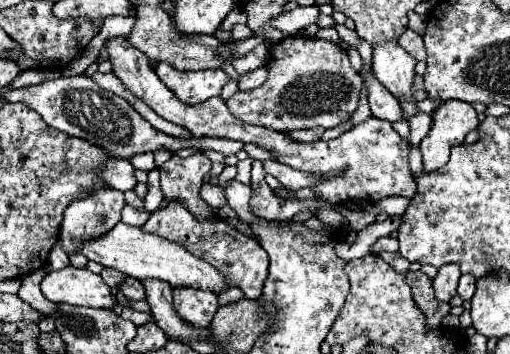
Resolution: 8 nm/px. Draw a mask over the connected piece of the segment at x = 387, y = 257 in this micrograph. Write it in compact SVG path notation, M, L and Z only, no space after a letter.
M383 251L383 253L381 253L381 259L387 261L397 273L403 273L403 275L409 271L409 265L411 265L411 263L409 263L407 259L403 259L399 253L385 253L385 251Z

